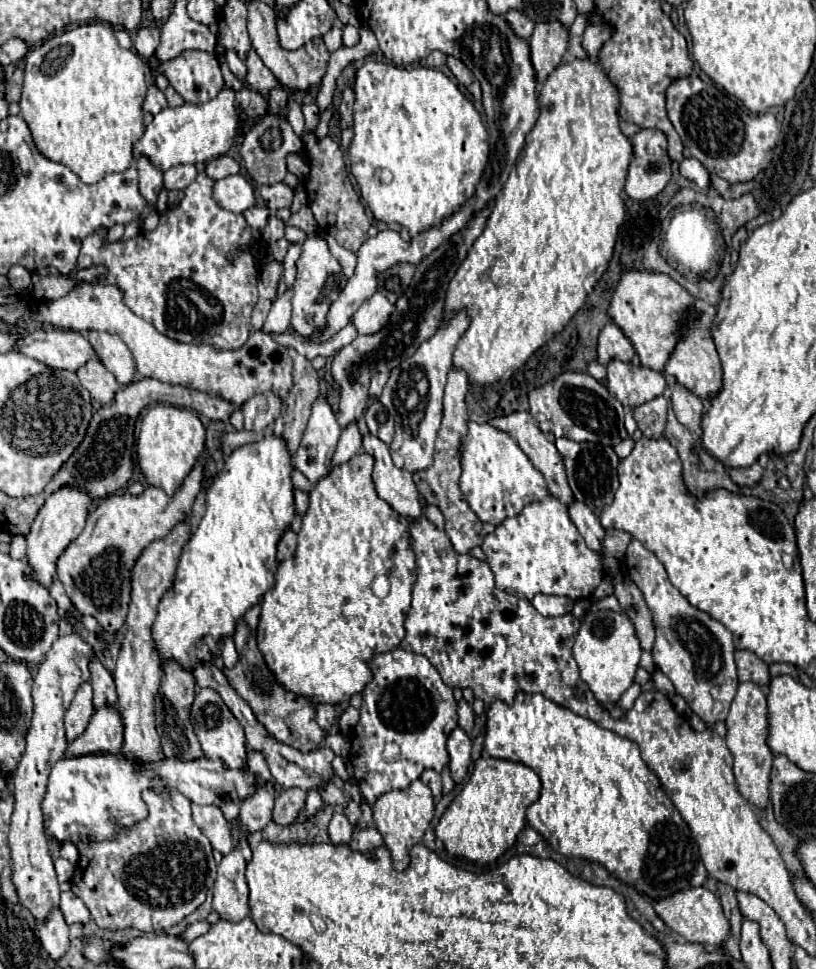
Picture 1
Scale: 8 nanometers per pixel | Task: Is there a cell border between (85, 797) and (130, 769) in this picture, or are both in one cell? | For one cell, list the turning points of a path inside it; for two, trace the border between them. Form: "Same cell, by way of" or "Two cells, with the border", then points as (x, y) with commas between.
Same cell, by way of (90, 793), (109, 800)

